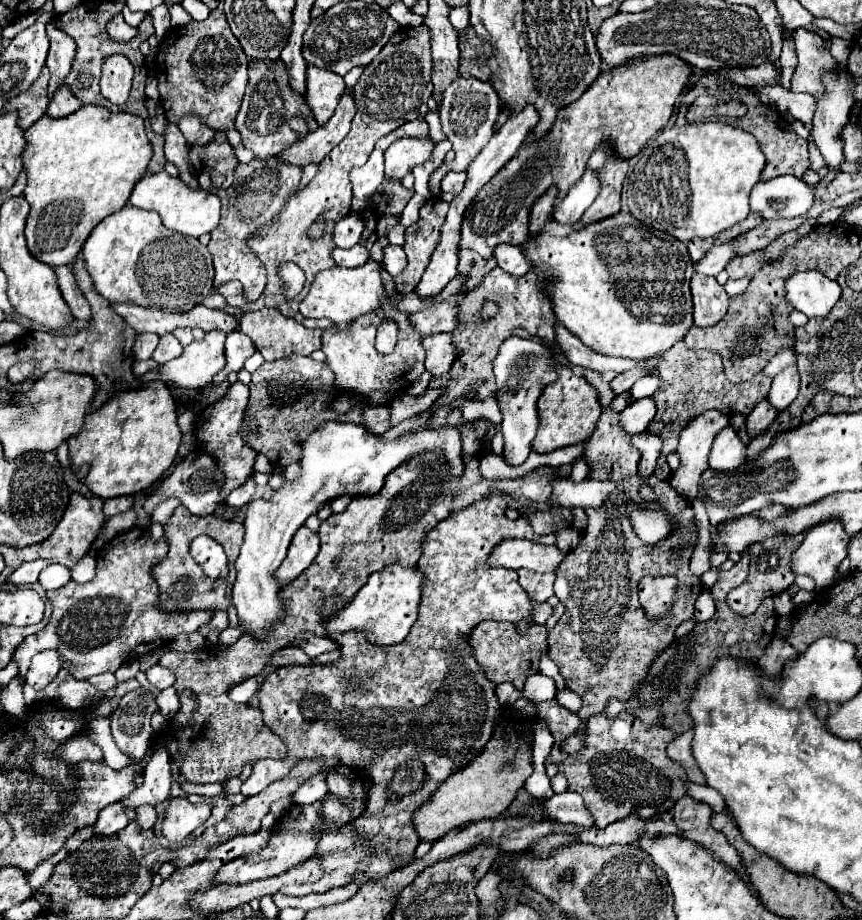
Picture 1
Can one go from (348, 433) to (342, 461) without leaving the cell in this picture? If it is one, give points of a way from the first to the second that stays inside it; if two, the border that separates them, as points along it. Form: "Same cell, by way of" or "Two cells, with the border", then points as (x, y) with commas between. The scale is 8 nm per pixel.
Same cell, by way of (338, 447)

